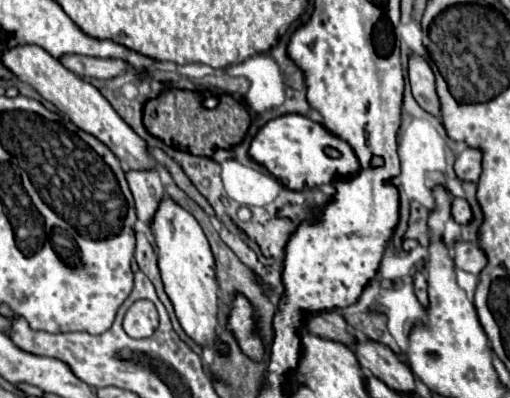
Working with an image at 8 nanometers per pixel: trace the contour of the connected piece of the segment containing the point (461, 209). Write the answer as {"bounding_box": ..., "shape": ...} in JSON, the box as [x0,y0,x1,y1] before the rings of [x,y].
{"bounding_box":[452,197,472,225],"shape":[[[456,197],[452,201],[452,219],[456,223],[460,223],[460,225],[464,225],[464,223],[468,223],[472,219],[472,211],[470,211],[470,205],[468,205],[466,199]]]}

